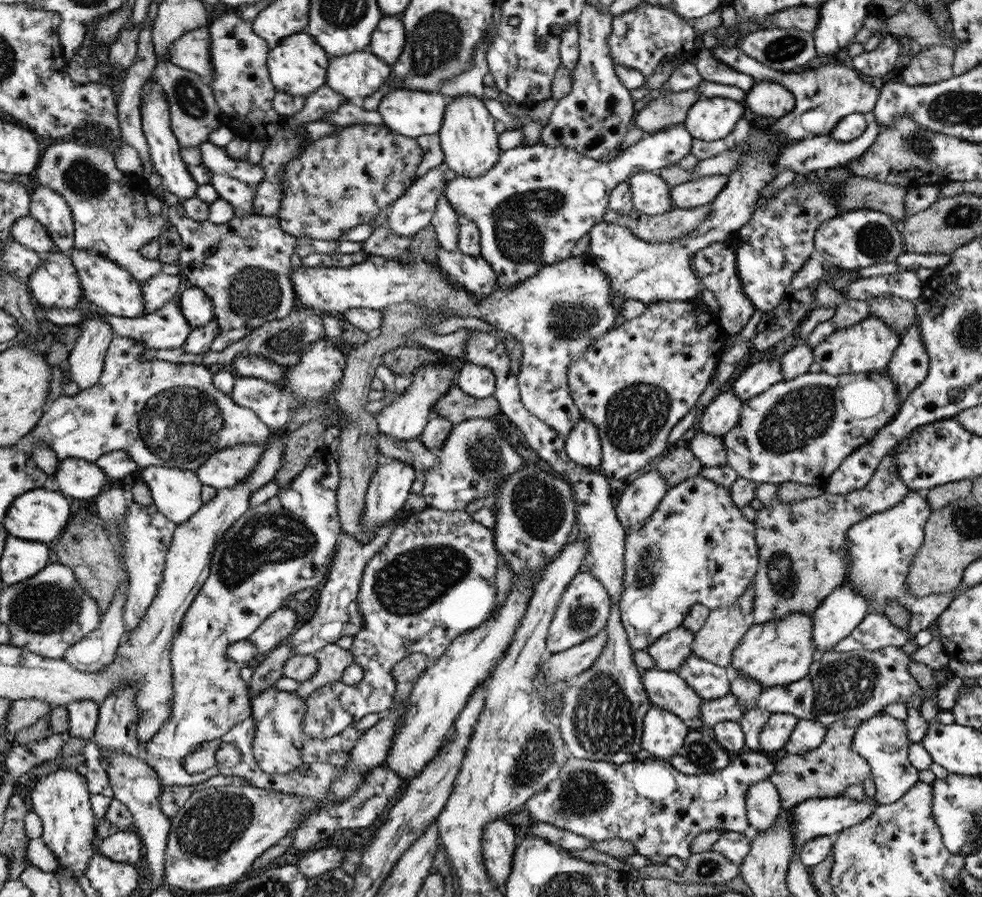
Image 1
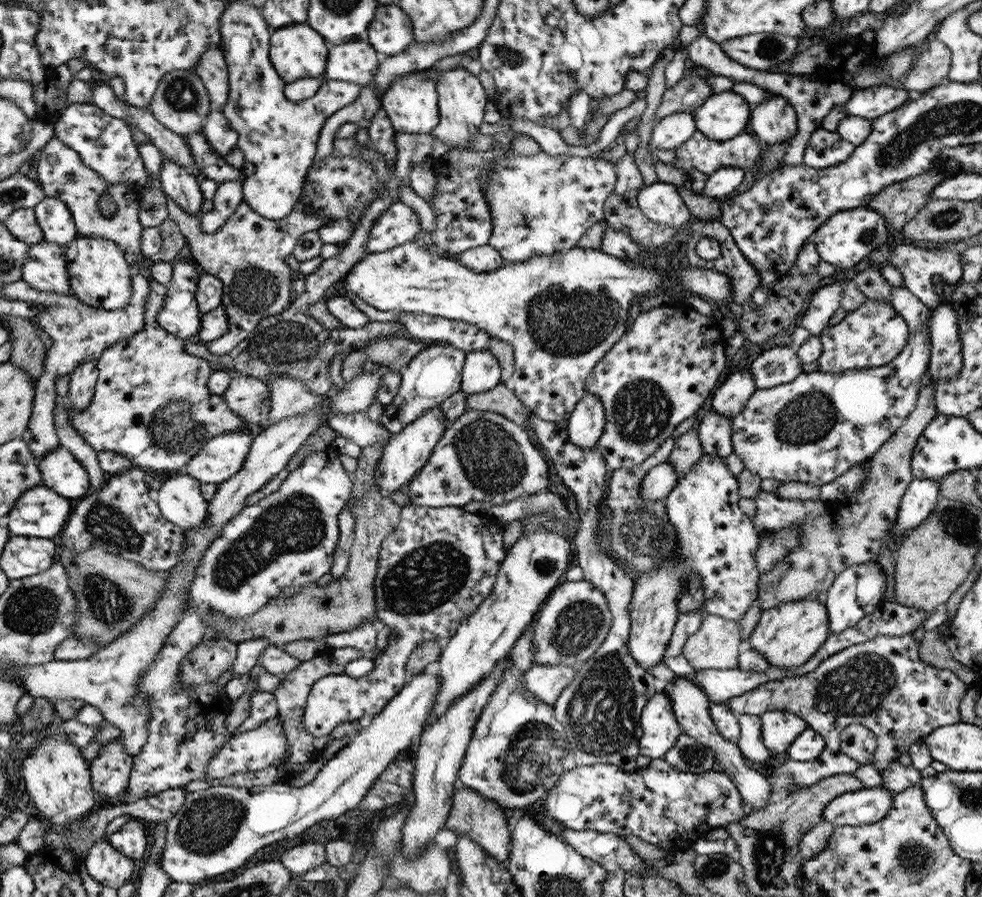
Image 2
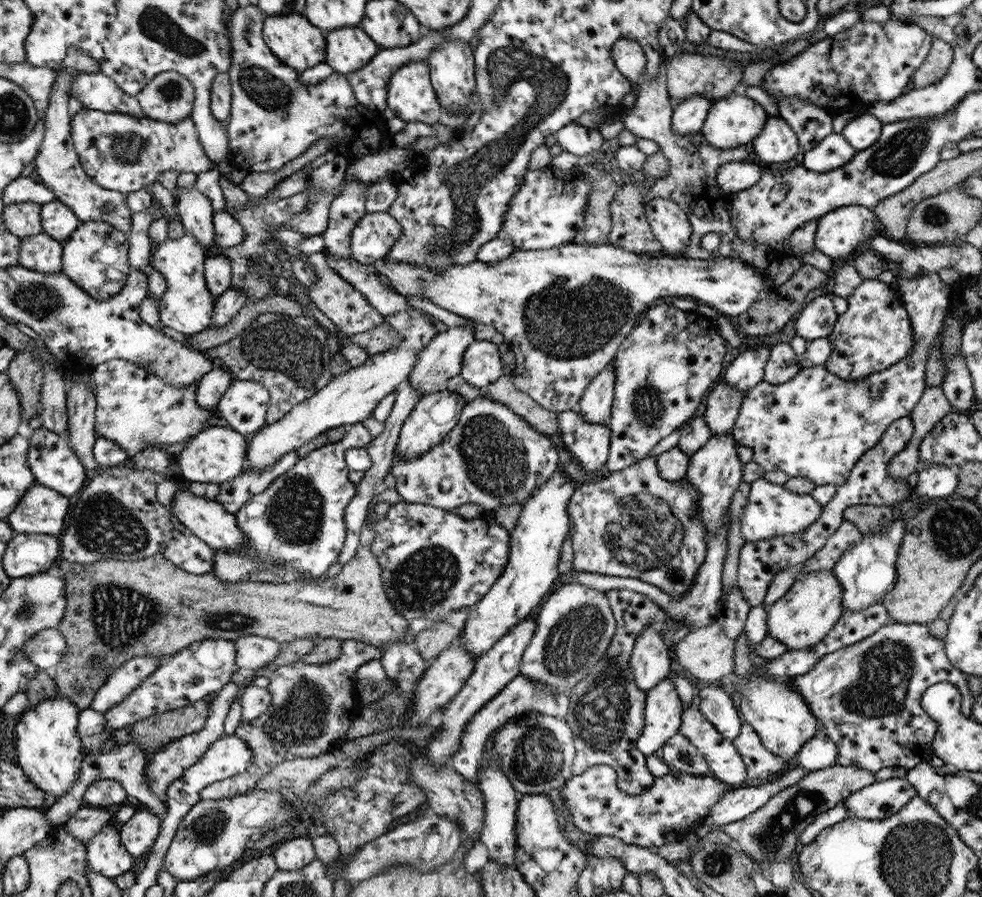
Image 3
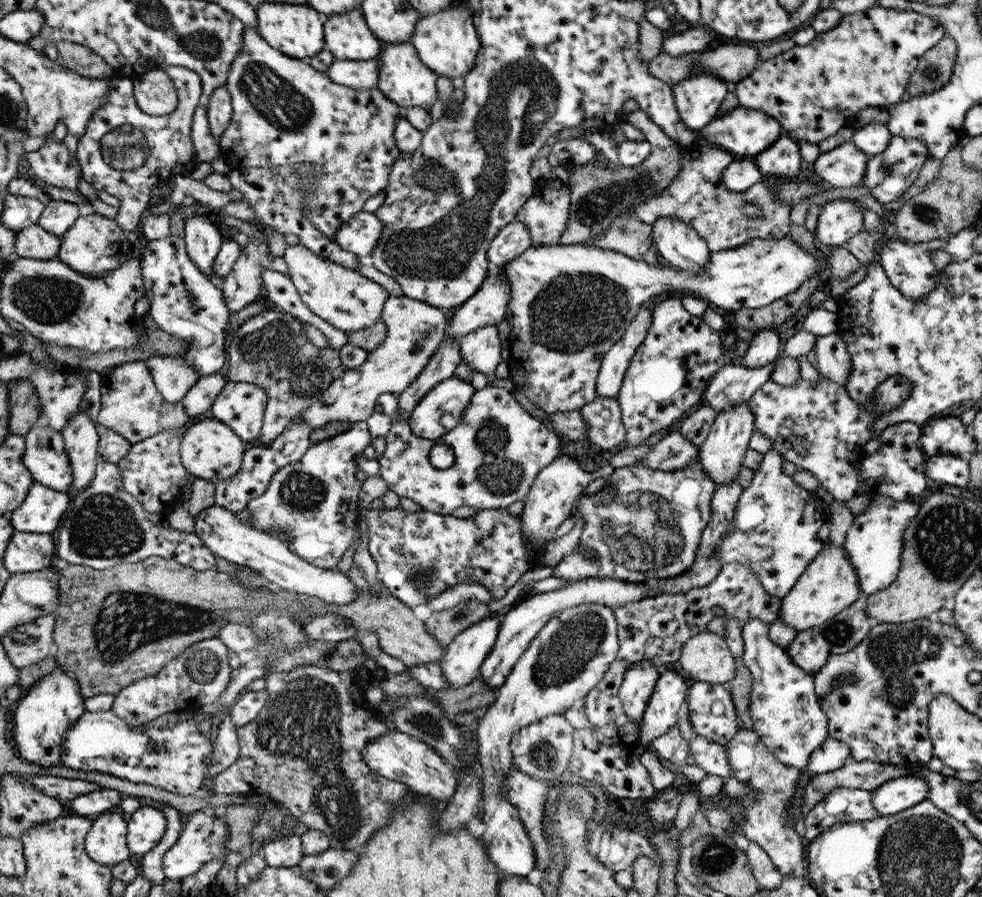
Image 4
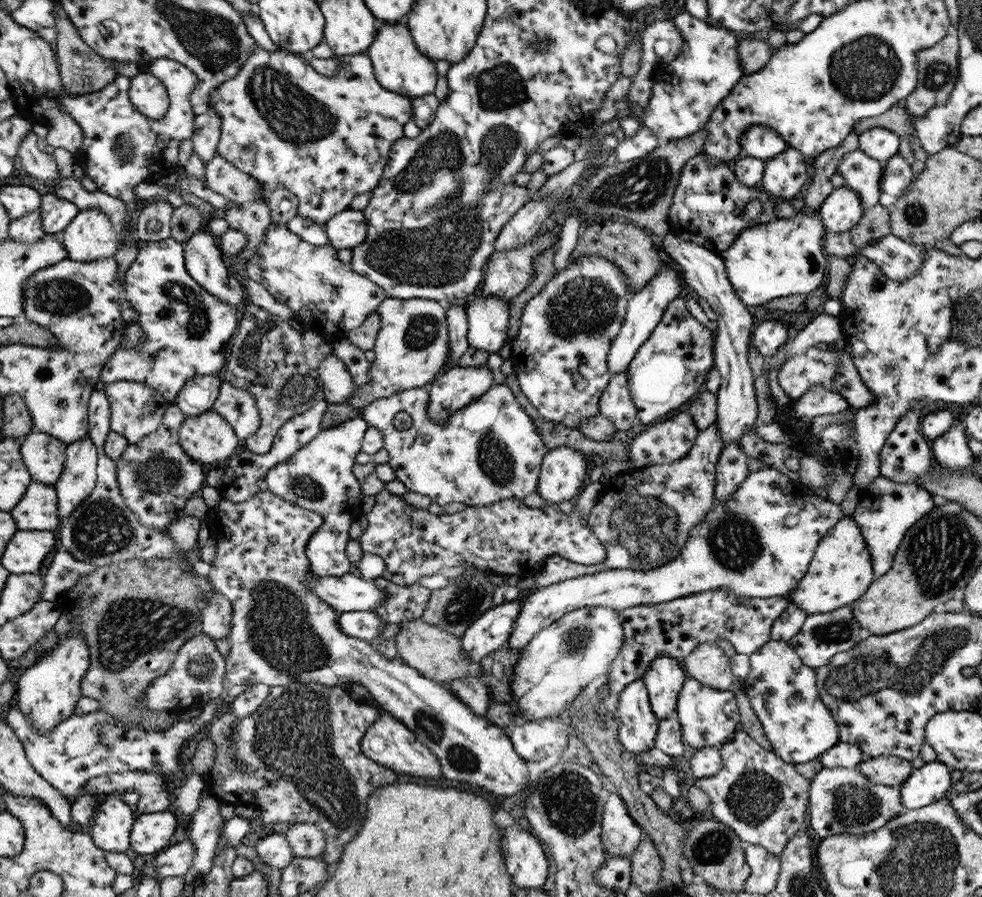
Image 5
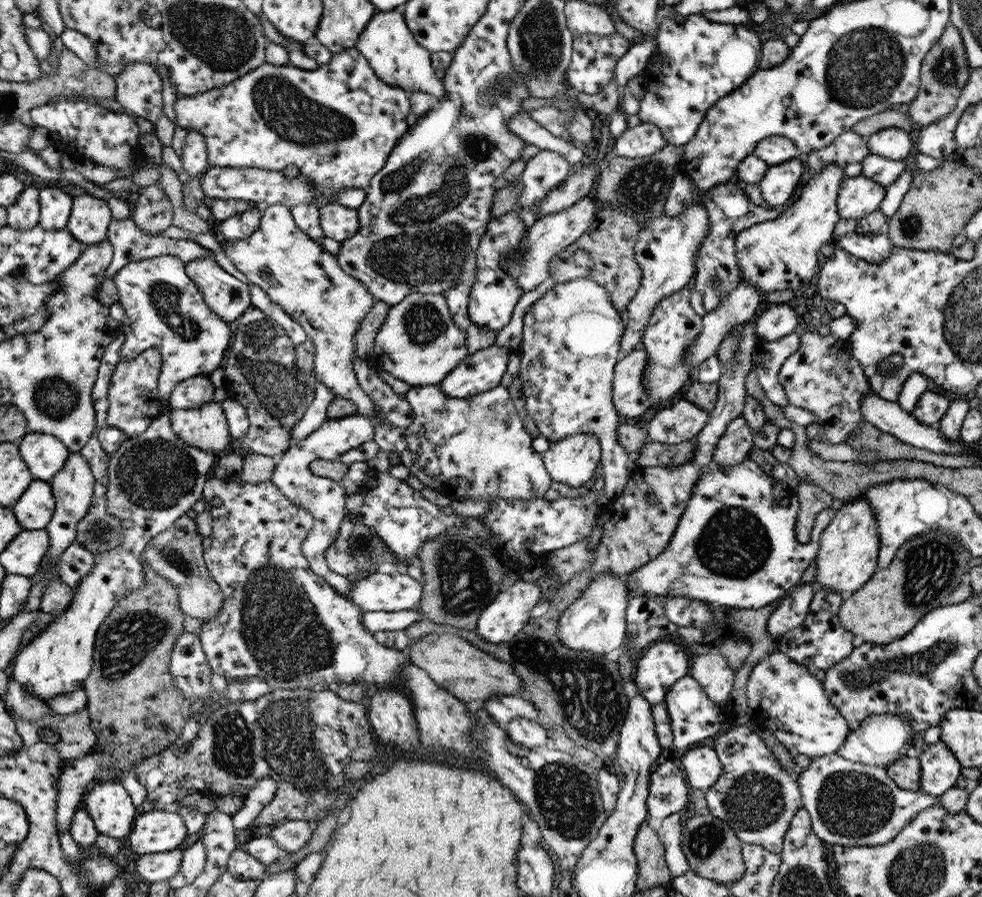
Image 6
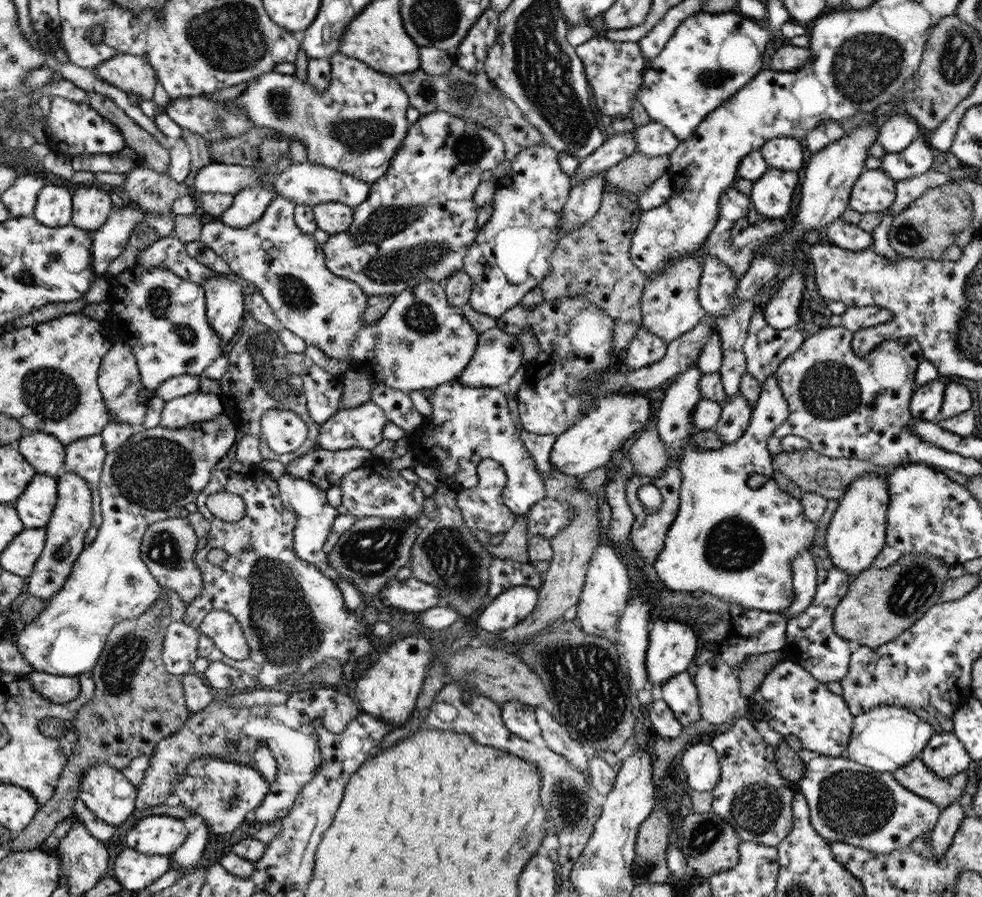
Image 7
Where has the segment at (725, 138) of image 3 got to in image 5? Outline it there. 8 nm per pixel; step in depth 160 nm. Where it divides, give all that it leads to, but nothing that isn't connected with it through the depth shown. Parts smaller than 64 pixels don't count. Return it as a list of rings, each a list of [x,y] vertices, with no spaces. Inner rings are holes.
[[[756,123],[741,134],[742,155],[765,161],[767,158],[784,152],[789,144],[773,128]]]

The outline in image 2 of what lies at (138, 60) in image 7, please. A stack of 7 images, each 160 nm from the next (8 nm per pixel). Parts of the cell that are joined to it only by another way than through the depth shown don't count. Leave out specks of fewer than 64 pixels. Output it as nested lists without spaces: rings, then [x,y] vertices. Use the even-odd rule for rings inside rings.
[[[175,70],[158,83],[153,102],[148,109],[166,128],[184,136],[202,132],[203,124],[209,118],[212,108],[212,100],[201,77],[192,70]]]

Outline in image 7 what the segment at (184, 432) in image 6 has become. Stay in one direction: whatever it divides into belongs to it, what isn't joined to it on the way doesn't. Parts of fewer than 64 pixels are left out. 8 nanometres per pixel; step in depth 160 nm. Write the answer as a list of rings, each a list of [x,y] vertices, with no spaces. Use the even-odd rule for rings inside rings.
[[[193,392],[180,398],[165,401],[160,426],[186,428],[198,420],[212,420],[222,414],[222,402],[218,395]]]

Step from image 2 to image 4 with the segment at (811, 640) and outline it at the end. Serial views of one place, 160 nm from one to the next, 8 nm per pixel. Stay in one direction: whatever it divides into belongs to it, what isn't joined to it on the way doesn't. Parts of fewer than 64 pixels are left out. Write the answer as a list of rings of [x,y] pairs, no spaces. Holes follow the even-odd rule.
[[[828,542],[818,556],[811,560],[792,590],[781,598],[777,620],[795,628],[797,632],[809,630],[809,628],[824,624],[845,608],[853,605],[860,598],[860,593],[859,580],[845,548]]]

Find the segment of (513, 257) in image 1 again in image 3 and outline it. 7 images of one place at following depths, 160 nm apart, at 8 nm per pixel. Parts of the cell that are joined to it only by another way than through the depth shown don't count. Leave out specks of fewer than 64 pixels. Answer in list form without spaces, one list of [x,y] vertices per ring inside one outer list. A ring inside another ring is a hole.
[[[698,94],[678,101],[673,107],[671,129],[678,134],[698,133],[704,129],[705,118],[715,100]],[[551,166],[547,169],[532,171],[528,169],[524,184],[520,190],[517,190],[516,196],[510,200],[510,206],[506,210],[505,226],[500,231],[501,236],[512,241],[516,251],[546,250],[573,243],[574,237],[578,236],[578,232],[585,224],[584,211],[586,211],[588,198],[592,194],[592,188],[592,183],[588,182],[588,178],[574,167],[568,170]]]

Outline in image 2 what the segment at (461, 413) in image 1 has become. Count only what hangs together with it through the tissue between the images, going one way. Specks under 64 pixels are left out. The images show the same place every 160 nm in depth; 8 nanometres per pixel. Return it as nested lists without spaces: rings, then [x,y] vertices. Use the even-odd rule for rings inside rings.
[[[503,380],[488,392],[465,394],[465,410],[496,412],[526,426],[529,414],[533,413],[522,404],[522,401],[515,395],[506,380]]]

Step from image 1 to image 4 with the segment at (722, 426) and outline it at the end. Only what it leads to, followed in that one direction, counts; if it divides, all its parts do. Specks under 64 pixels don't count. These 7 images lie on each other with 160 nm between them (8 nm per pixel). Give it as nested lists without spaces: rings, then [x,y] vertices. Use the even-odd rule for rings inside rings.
[[[764,329],[756,332],[755,337],[749,343],[748,350],[737,364],[748,368],[758,368],[773,362],[781,351],[780,338],[778,333],[772,329]]]

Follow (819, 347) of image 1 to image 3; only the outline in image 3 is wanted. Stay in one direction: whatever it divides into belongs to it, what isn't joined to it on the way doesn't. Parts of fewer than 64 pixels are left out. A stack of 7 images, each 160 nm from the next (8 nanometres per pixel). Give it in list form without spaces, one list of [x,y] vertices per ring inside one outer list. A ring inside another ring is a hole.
[[[863,279],[847,298],[848,307],[845,314],[839,315],[834,323],[833,331],[827,336],[833,344],[833,351],[823,364],[826,370],[833,372],[844,381],[855,381],[873,372],[886,370],[899,360],[909,355],[914,346],[913,330],[910,318],[904,308],[901,295],[894,284],[884,283],[879,279]]]

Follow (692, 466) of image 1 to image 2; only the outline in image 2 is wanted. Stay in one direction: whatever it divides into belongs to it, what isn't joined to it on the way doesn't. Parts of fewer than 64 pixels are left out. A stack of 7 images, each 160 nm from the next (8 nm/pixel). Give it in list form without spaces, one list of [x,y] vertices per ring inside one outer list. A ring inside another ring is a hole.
[[[695,426],[676,438],[676,442],[674,442],[674,449],[668,461],[676,469],[679,477],[684,476],[704,454],[698,433]]]

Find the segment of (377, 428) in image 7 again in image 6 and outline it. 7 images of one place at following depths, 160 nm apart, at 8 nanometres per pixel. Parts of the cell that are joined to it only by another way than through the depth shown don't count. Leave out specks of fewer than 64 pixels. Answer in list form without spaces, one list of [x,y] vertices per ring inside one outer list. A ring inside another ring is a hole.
[[[360,414],[338,419],[327,419],[318,430],[303,438],[294,447],[290,447],[288,452],[284,452],[277,459],[271,476],[271,481],[294,504],[305,508],[313,516],[315,523],[312,525],[309,536],[303,542],[303,555],[306,556],[310,568],[318,576],[324,577],[329,585],[344,596],[349,596],[353,577],[334,572],[330,568],[326,554],[331,544],[341,534],[341,526],[346,517],[347,490],[343,482],[336,482],[330,478],[314,475],[310,471],[310,463],[316,459],[336,461],[338,457],[342,457],[346,452],[354,451],[361,444],[372,441],[375,434],[376,428],[374,428],[373,421]]]

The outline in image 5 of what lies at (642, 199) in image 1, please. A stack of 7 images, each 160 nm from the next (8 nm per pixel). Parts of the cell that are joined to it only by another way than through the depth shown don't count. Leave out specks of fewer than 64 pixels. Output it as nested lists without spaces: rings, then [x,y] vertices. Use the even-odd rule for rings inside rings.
[[[670,231],[660,239],[660,246],[677,264],[679,274],[697,296],[705,298],[708,305],[716,312],[718,321],[714,324],[717,343],[714,345],[716,370],[722,380],[717,398],[717,419],[715,425],[724,446],[733,440],[740,441],[754,427],[758,420],[758,404],[754,391],[754,376],[748,363],[748,344],[752,340],[752,326],[756,325],[746,305],[740,301],[728,277],[728,269],[719,254],[710,252],[698,244],[686,242]]]

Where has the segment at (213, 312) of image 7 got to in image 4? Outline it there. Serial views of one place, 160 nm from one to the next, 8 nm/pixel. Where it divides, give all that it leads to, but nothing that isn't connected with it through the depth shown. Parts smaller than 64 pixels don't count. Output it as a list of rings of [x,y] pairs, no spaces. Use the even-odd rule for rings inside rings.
[[[208,215],[192,216],[185,220],[185,225],[184,240],[191,259],[210,280],[219,284],[220,281],[217,281],[213,272],[213,264],[221,251],[224,239],[217,230],[215,221]]]

